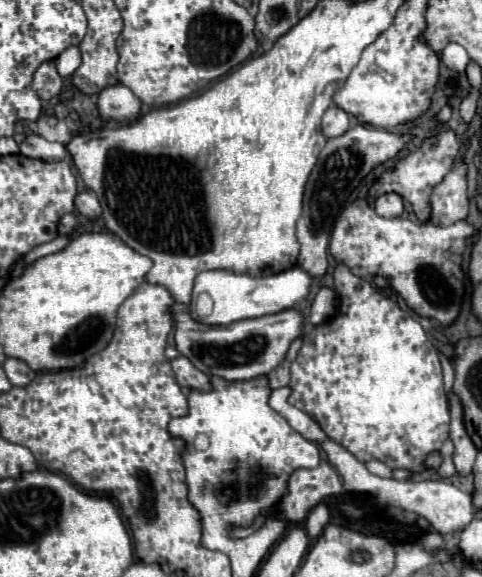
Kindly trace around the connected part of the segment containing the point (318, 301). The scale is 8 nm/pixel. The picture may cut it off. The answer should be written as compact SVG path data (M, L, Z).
M320 287L314 303L312 303L312 311L310 311L310 323L312 325L322 325L328 317L332 317L336 307L336 293L330 287Z

